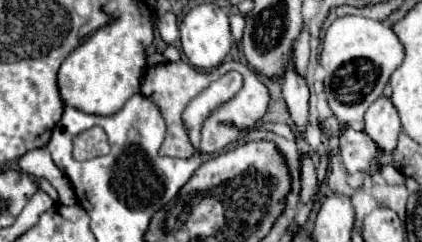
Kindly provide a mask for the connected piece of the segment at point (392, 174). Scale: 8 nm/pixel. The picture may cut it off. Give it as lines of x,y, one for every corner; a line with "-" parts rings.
384,169
380,176
391,185
401,185
405,182
405,176
397,169

